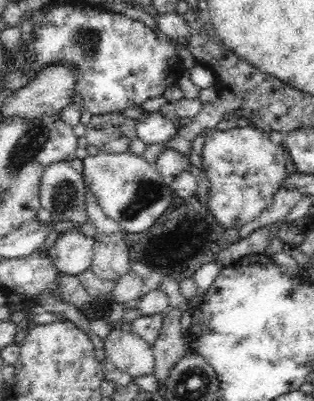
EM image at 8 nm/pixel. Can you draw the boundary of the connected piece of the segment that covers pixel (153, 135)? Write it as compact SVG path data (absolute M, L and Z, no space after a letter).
M150 112L136 118L137 138L148 145L168 145L178 136L179 128L160 112Z

